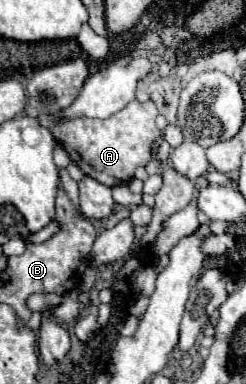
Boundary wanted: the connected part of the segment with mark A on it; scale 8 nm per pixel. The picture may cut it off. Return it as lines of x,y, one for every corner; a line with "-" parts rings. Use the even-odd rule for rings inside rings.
131,101
125,109
117,111
109,119
77,119
53,125
49,115
39,115
41,125
49,125
57,141
63,143
71,159
81,167
81,171
109,187
125,183
133,177
133,171
139,165
147,165
151,159
151,143
159,137
155,125
157,107
153,101

